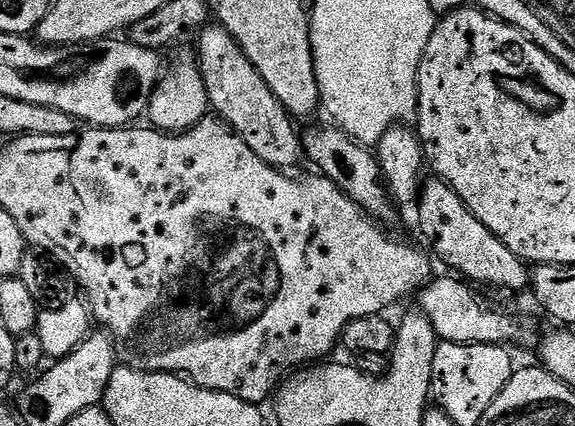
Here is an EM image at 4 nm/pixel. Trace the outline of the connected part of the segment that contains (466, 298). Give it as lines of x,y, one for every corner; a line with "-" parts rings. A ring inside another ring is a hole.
451,277
452,279
433,278
431,283
420,288
419,314
434,325
437,340
446,343
481,343
482,345
512,345
512,342
520,343
527,337
528,331
522,324
516,323
512,315
503,315
492,303
487,303
479,295
475,286
469,285
463,278

